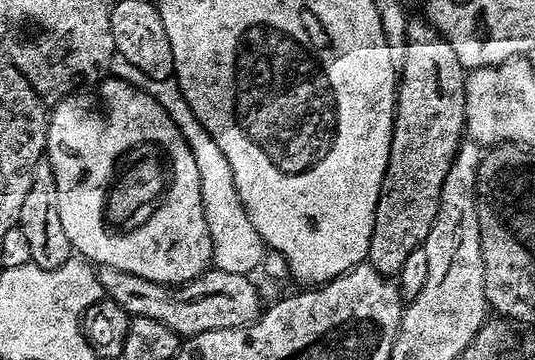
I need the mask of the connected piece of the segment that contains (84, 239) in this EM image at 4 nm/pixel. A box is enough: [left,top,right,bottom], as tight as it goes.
[45,77,212,285]

